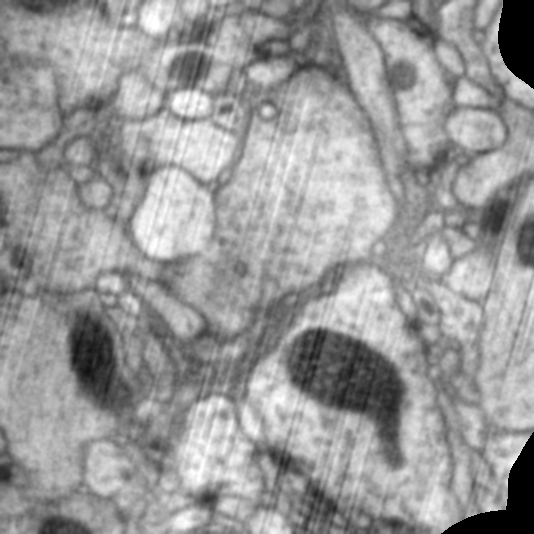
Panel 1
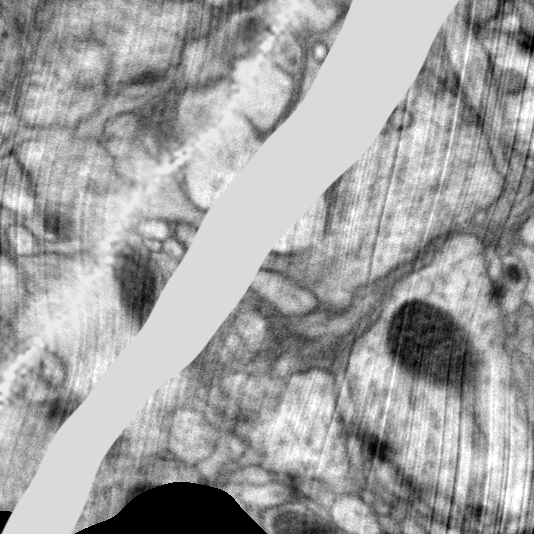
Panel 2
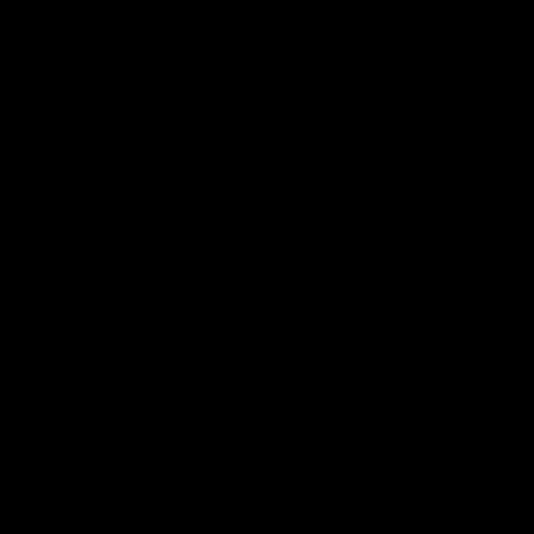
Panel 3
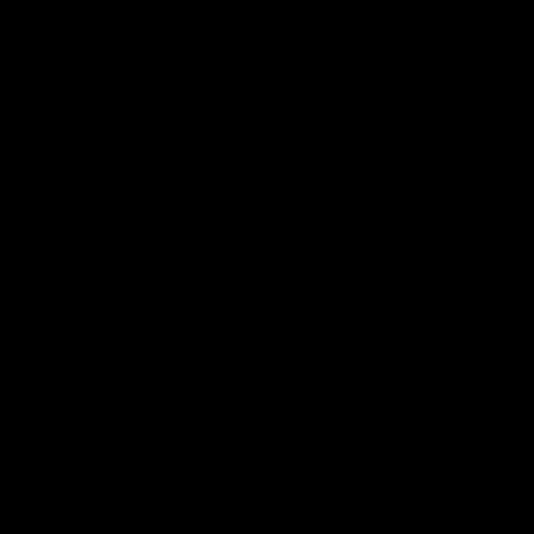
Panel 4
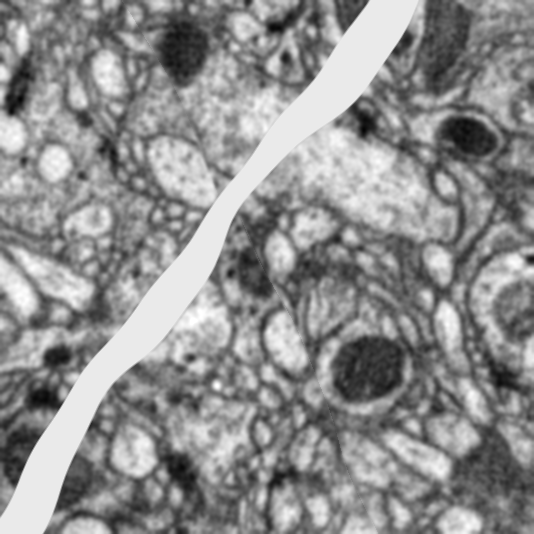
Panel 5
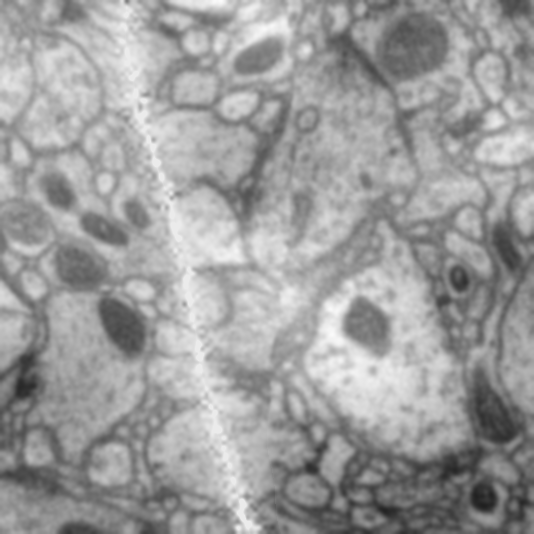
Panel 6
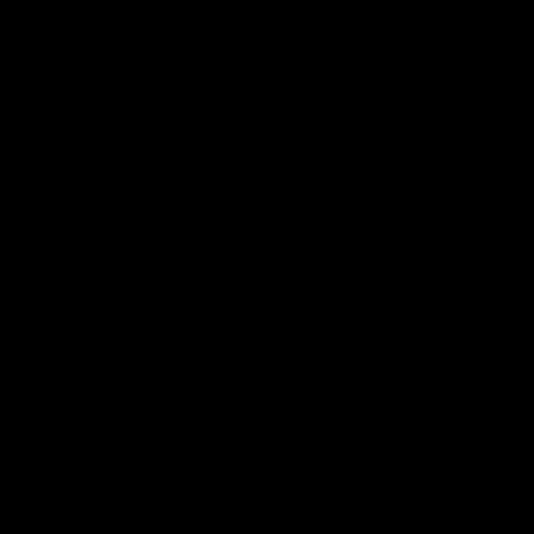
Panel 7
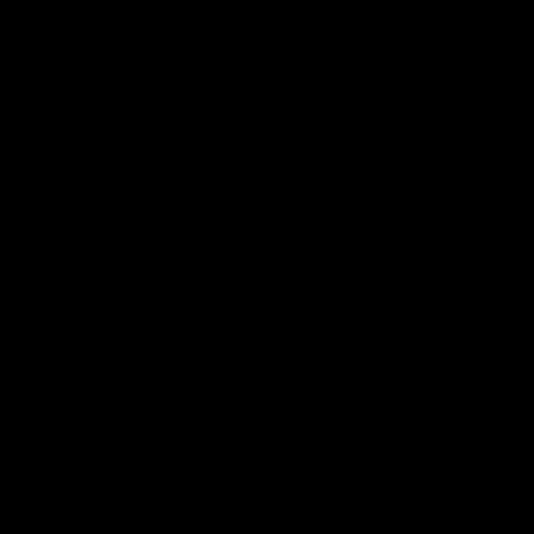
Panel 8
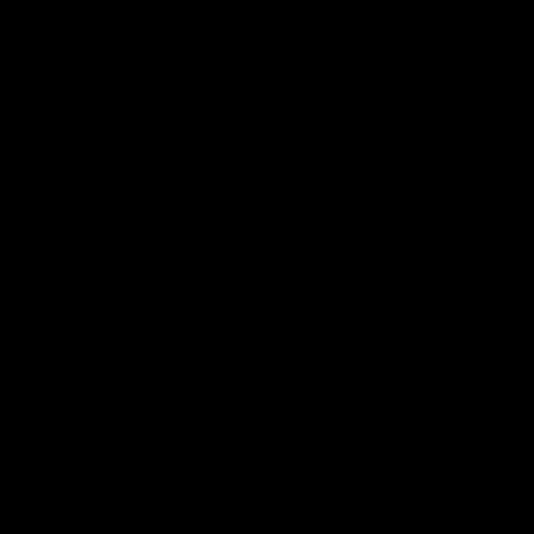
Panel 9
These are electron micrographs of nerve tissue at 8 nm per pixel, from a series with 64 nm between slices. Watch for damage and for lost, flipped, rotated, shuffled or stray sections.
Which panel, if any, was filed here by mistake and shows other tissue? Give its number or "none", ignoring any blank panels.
5

